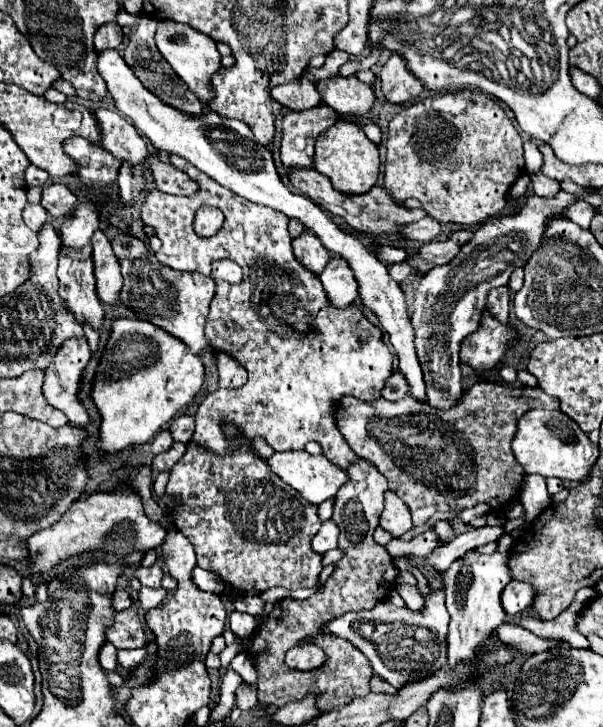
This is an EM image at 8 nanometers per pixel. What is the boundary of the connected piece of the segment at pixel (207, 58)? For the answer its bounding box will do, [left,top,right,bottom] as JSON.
[156,20,220,104]

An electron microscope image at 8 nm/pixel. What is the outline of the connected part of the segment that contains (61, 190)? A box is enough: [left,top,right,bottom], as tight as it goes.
[40,184,76,218]

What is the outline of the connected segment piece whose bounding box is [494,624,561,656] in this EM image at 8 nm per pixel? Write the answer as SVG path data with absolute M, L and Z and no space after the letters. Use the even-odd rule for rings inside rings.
M500 624L500 628L494 630L494 636L498 636L504 644L514 648L522 656L530 656L530 654L544 652L544 650L553 650L561 644L559 640L538 638L532 632L520 628L520 626L514 626L514 624Z

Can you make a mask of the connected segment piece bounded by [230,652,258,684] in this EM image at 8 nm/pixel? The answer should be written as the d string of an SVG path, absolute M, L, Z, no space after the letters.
M240 652L240 654L230 662L230 666L242 676L242 680L246 680L246 682L250 682L250 684L256 684L258 674L256 674L252 662L250 662L250 654L248 654L248 652Z

